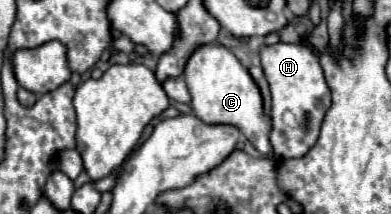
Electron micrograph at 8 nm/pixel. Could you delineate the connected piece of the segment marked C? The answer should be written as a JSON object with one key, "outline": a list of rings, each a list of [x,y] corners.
{"outline":[[[224,45],[196,47],[184,67],[184,81],[192,95],[190,105],[196,117],[206,123],[228,123],[238,127],[258,151],[272,157],[272,145],[268,139],[270,119],[264,113],[260,89],[230,49],[226,49]]]}

